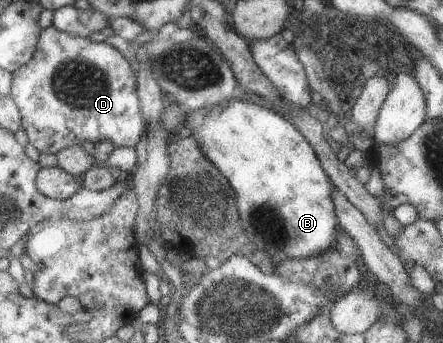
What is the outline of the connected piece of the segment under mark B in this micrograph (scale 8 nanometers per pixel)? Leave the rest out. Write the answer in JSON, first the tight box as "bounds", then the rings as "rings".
{"bounds":[180,99,340,265],"rings":[[[230,99],[222,105],[216,103],[212,107],[187,111],[182,119],[182,126],[180,132],[190,135],[198,143],[206,161],[210,161],[221,171],[233,189],[236,209],[248,241],[256,249],[269,254],[274,265],[282,259],[314,257],[334,247],[340,227],[330,199],[333,185],[322,171],[312,146],[284,116],[248,99]]]}

